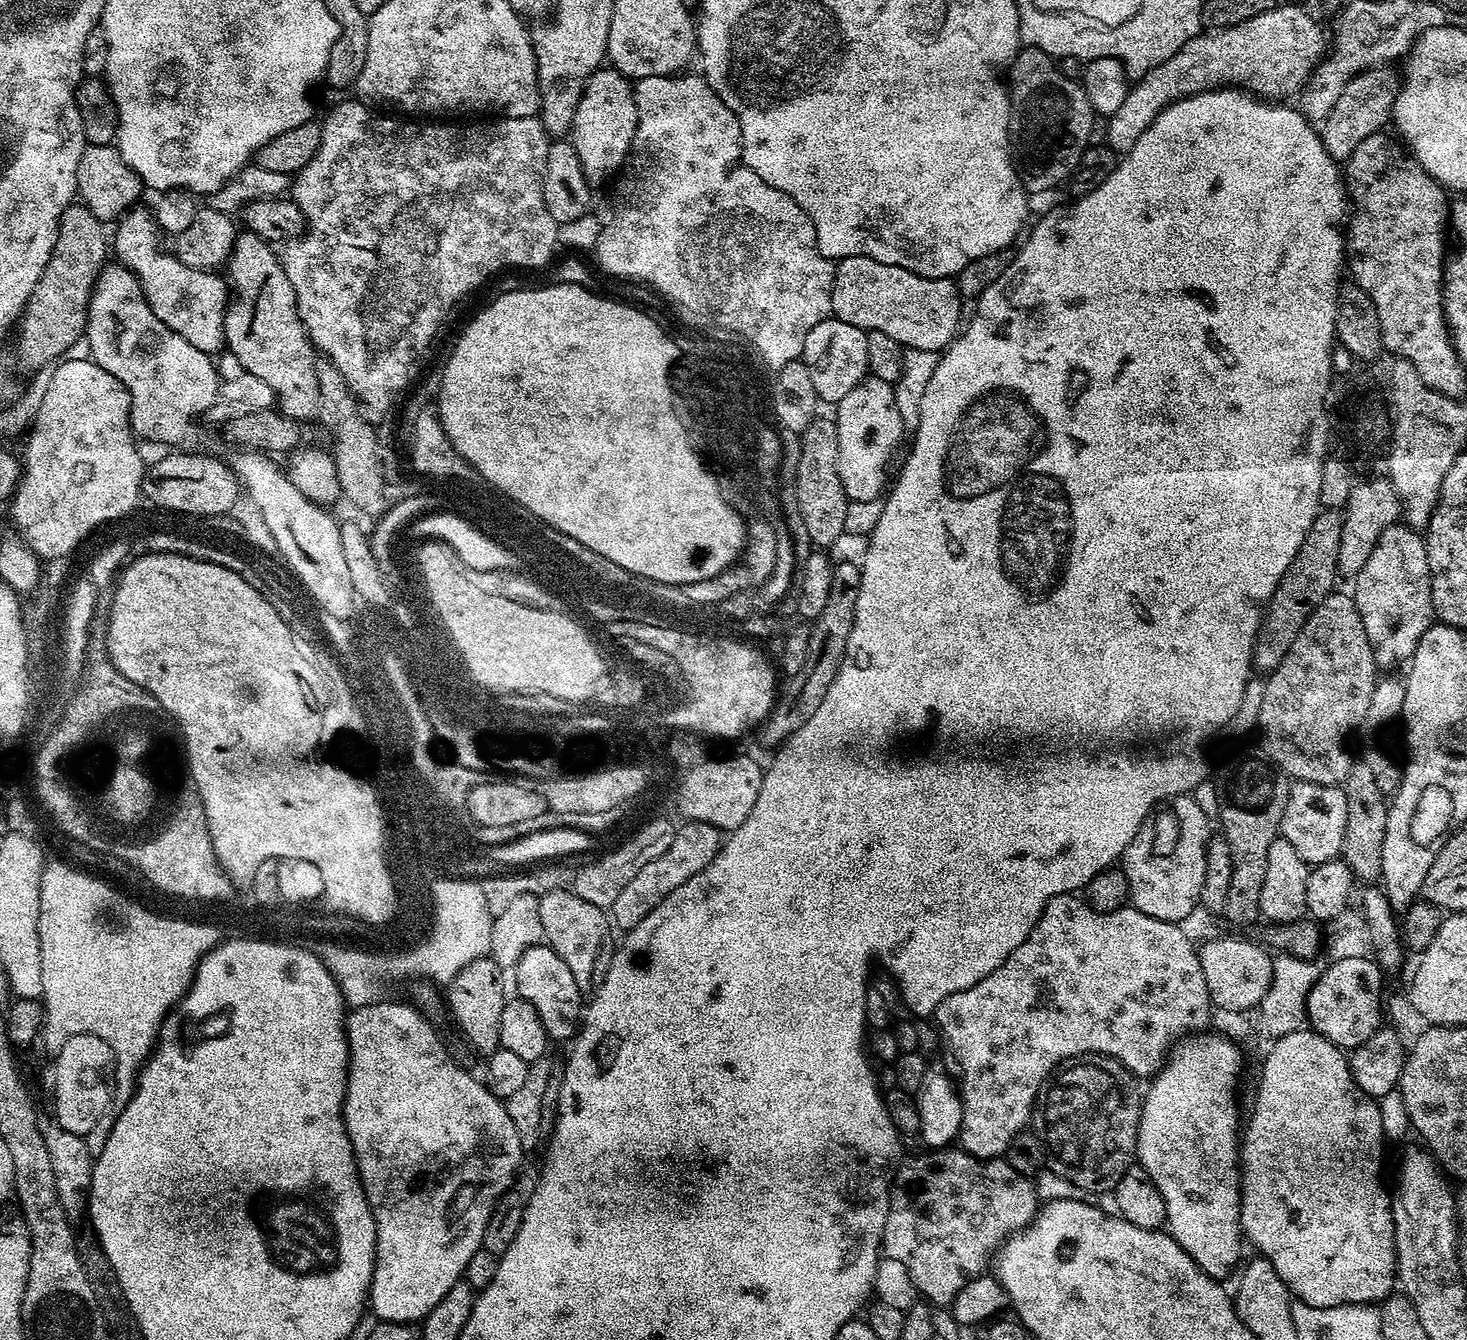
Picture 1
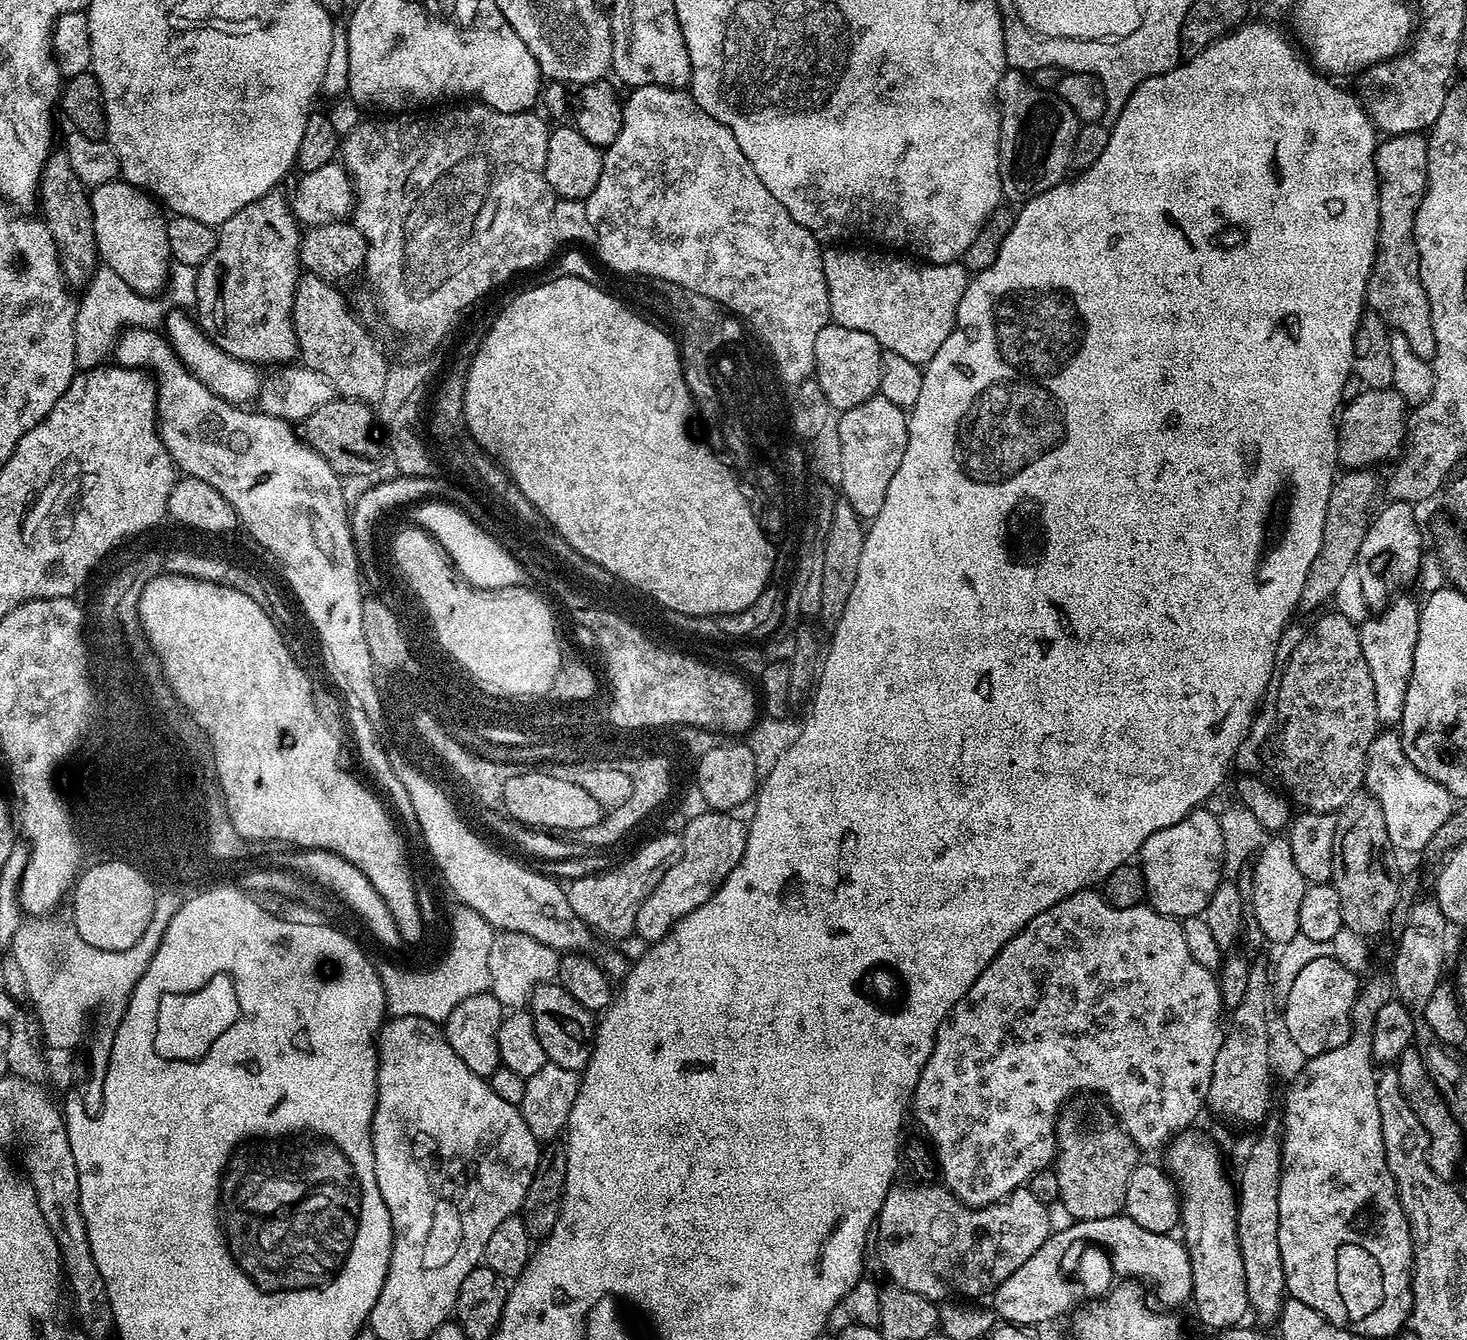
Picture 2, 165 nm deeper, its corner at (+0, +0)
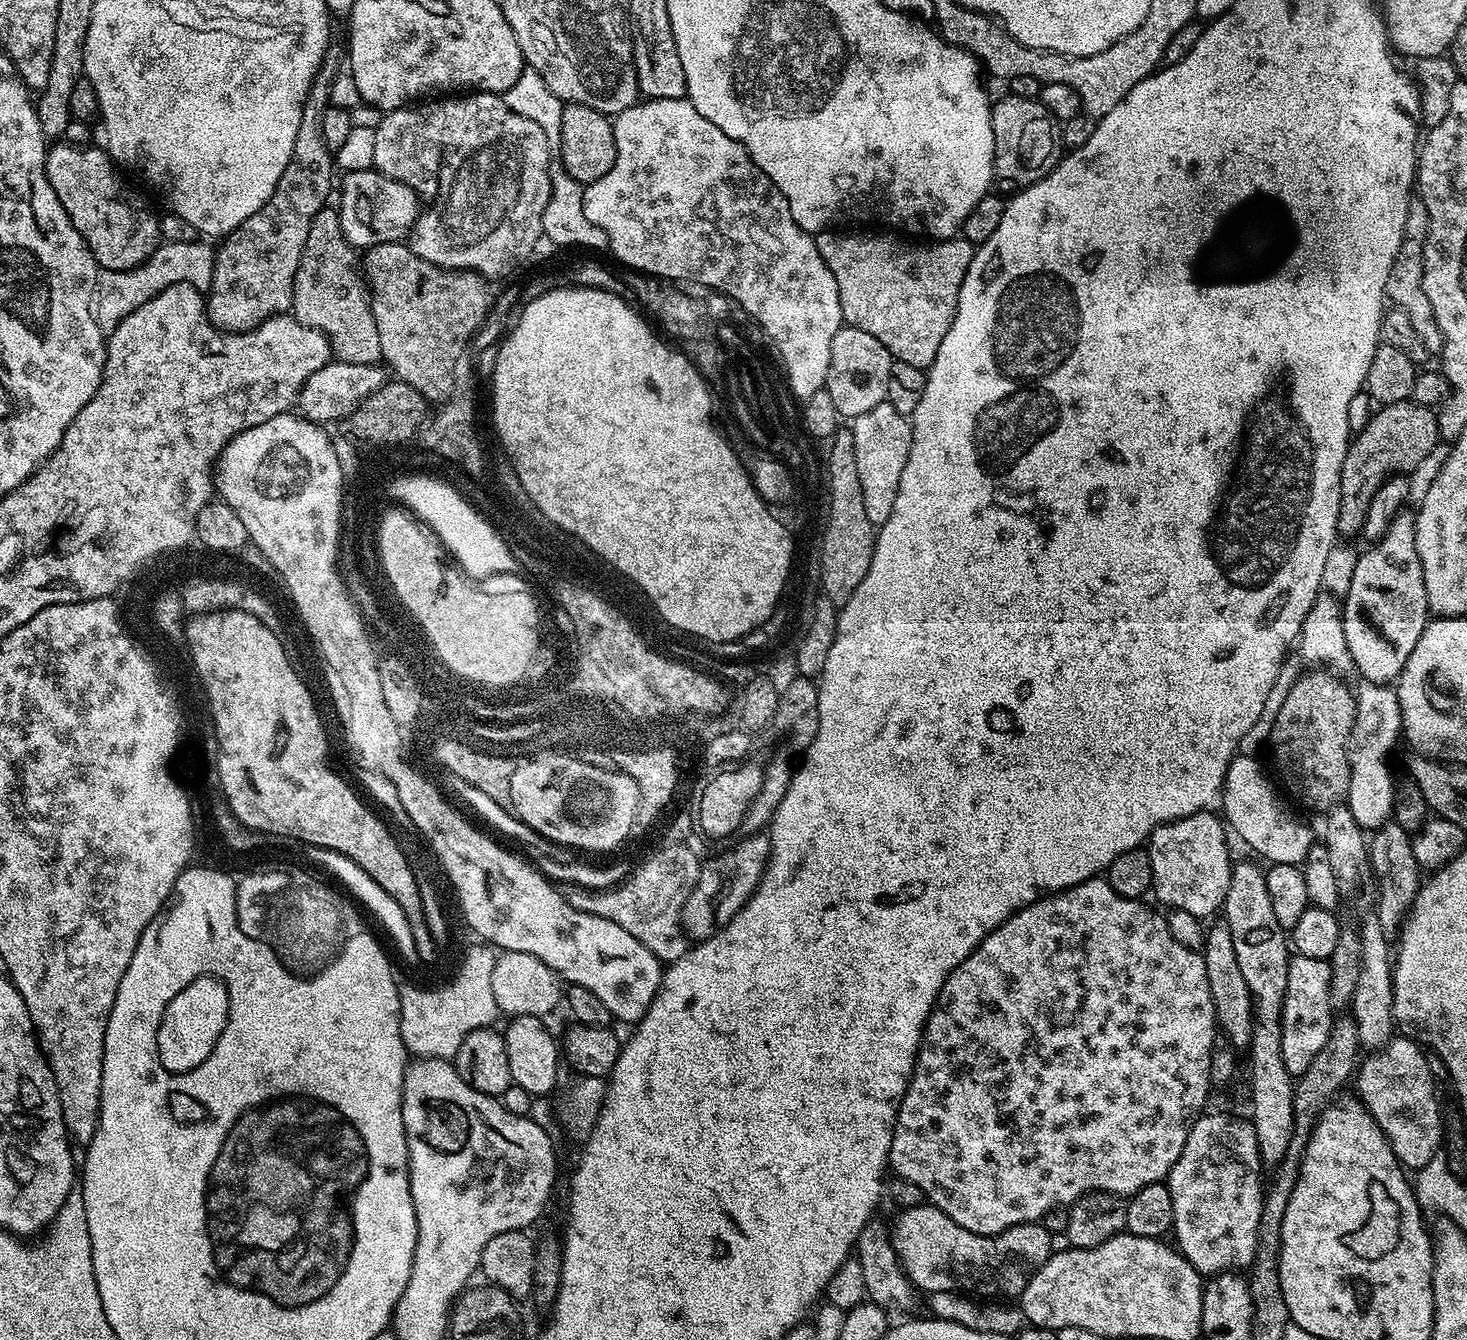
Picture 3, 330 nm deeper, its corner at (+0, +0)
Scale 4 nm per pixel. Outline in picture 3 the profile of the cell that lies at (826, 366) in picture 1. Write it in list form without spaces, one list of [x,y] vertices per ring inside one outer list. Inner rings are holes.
[[[840,327],[830,342],[826,388],[841,417],[854,418],[858,414],[866,414],[866,410],[874,410],[874,406],[887,401],[892,362],[890,350],[886,350],[886,346],[882,346],[874,334],[866,334],[866,330],[857,328]]]

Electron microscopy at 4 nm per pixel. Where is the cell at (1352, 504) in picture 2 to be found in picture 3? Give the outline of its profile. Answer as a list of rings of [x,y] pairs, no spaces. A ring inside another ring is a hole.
[[[1411,398],[1403,400],[1402,402],[1394,402],[1393,404],[1386,404],[1375,409],[1377,412],[1373,416],[1369,415],[1367,417],[1368,425],[1365,429],[1357,431],[1355,435],[1351,437],[1350,443],[1348,445],[1348,453],[1346,458],[1342,462],[1342,474],[1340,475],[1340,509],[1338,510],[1338,522],[1336,523],[1337,533],[1344,538],[1352,538],[1348,536],[1359,537],[1364,530],[1364,523],[1366,522],[1366,514],[1370,510],[1370,502],[1374,498],[1374,494],[1378,494],[1378,490],[1382,486],[1382,482],[1386,482],[1389,476],[1394,476],[1397,474],[1412,474],[1419,464],[1424,464],[1428,460],[1428,455],[1435,450],[1436,444],[1441,443],[1440,439],[1440,421],[1438,419],[1437,413],[1433,411],[1431,407],[1426,405],[1416,404]]]

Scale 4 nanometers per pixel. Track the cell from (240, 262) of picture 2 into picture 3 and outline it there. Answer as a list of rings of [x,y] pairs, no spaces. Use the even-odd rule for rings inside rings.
[[[336,42],[329,43],[328,49],[324,51],[324,61],[320,63],[320,68],[316,72],[316,76],[312,79],[310,90],[304,99],[302,106],[302,122],[298,125],[298,135],[294,138],[294,150],[290,154],[290,162],[286,162],[286,170],[282,170],[282,178],[278,178],[278,186],[274,190],[274,194],[269,198],[264,205],[257,210],[254,214],[250,214],[250,218],[246,218],[246,222],[242,222],[242,226],[238,226],[234,231],[228,233],[223,237],[221,248],[215,249],[216,262],[214,264],[214,278],[212,285],[208,288],[206,293],[206,307],[208,309],[208,319],[212,321],[215,328],[220,329],[222,332],[245,332],[251,328],[256,328],[263,322],[268,320],[271,316],[278,316],[287,313],[292,307],[292,291],[294,290],[294,274],[298,270],[298,262],[302,258],[302,250],[306,246],[306,238],[310,234],[310,226],[312,225],[312,217],[316,216],[322,211],[329,203],[328,195],[333,195],[334,184],[332,188],[332,156],[334,156],[333,149],[328,147],[326,138],[322,134],[322,114],[326,114],[326,110],[330,107],[328,100],[332,96],[331,84],[335,82],[336,75],[340,72],[340,67],[343,69],[346,64],[346,52],[343,47],[340,48]]]

